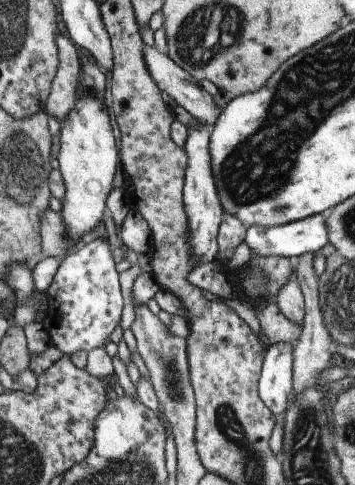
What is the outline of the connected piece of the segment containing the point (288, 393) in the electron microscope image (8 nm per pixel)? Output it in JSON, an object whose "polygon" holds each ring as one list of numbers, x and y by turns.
{"polygon":[[278,342,267,348,263,360,258,392,273,415,284,414,293,396,294,344]]}

